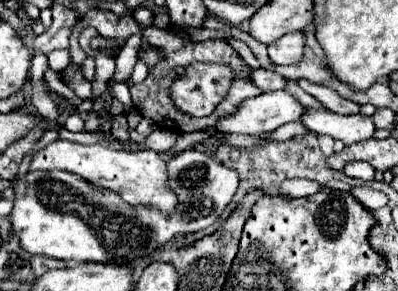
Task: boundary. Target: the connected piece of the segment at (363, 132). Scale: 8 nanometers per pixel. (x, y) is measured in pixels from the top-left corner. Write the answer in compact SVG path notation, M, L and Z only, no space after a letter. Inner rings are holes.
M309 110L307 116L301 120L311 132L327 134L333 140L341 140L345 146L351 146L355 142L367 140L375 134L375 122L371 116L363 114L335 114L329 110Z

